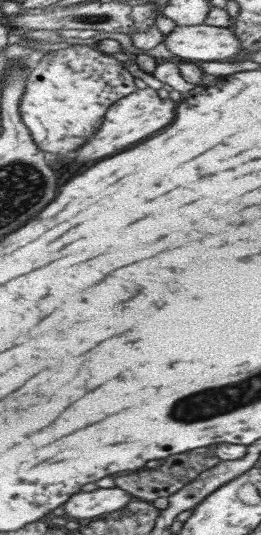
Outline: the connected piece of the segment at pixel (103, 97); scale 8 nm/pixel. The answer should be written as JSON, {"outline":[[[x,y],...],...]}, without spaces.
{"outline":[[[71,45],[46,53],[37,60],[37,64],[27,72],[24,79],[24,94],[19,102],[21,121],[38,150],[52,154],[66,154],[84,144],[86,138],[90,138],[102,124],[106,109],[119,98],[128,96],[140,87],[136,79],[123,67],[123,63],[98,49],[90,48],[90,45]]]}

